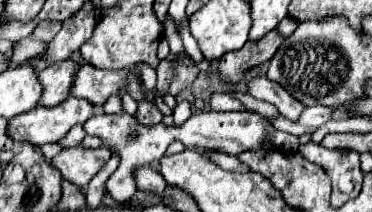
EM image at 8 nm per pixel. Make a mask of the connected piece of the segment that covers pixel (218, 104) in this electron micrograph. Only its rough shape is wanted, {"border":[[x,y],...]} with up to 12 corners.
{"border":[[211,93],[207,105],[211,111],[245,109],[227,93]]}

